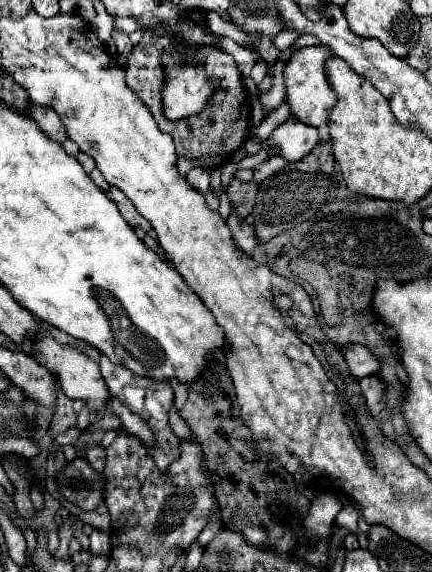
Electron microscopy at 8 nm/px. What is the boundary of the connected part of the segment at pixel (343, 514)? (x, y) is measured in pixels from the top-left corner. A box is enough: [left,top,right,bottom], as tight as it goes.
[335,504,363,538]

